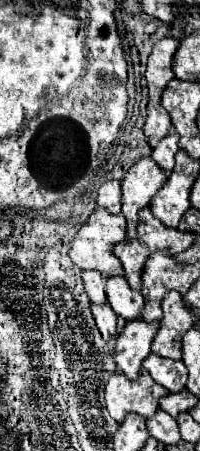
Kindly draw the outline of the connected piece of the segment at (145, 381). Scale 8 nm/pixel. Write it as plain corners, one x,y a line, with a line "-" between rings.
141,368
139,378
131,382
123,374
113,374
105,386
105,406
113,420
121,422
125,414
135,412
143,418
153,416
159,410
159,398
169,392
161,388
149,372

